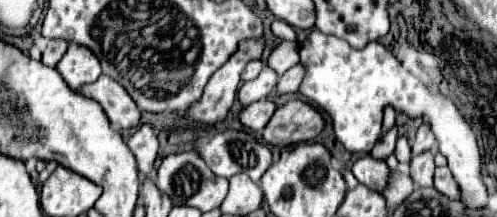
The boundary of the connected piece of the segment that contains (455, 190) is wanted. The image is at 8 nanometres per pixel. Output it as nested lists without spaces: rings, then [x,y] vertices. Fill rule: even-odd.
[[[439,166],[435,170],[435,188],[447,198],[459,200],[459,184],[455,184],[455,178],[451,176],[451,170],[447,166]]]

